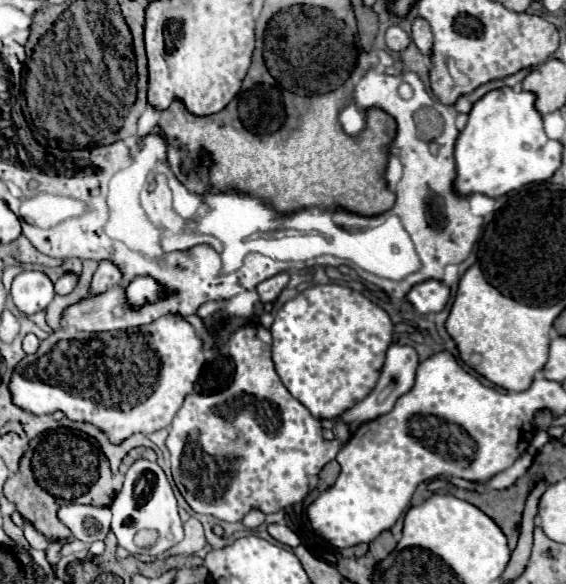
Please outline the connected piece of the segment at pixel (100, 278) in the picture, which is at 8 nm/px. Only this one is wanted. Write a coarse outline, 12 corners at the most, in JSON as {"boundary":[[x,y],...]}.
{"boundary":[[109,260],[99,262],[89,296],[103,294],[121,280]]}

